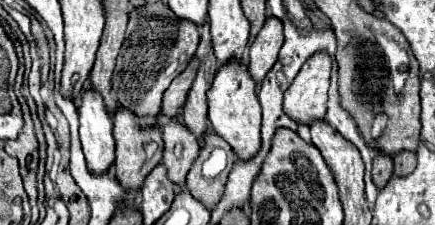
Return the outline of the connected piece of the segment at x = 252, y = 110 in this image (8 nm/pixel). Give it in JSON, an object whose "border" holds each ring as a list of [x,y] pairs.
{"border":[[[230,60],[218,70],[212,90],[208,92],[208,106],[212,130],[230,144],[238,160],[252,160],[260,152],[260,102],[256,96],[256,82],[252,82],[248,68],[242,62]]]}

